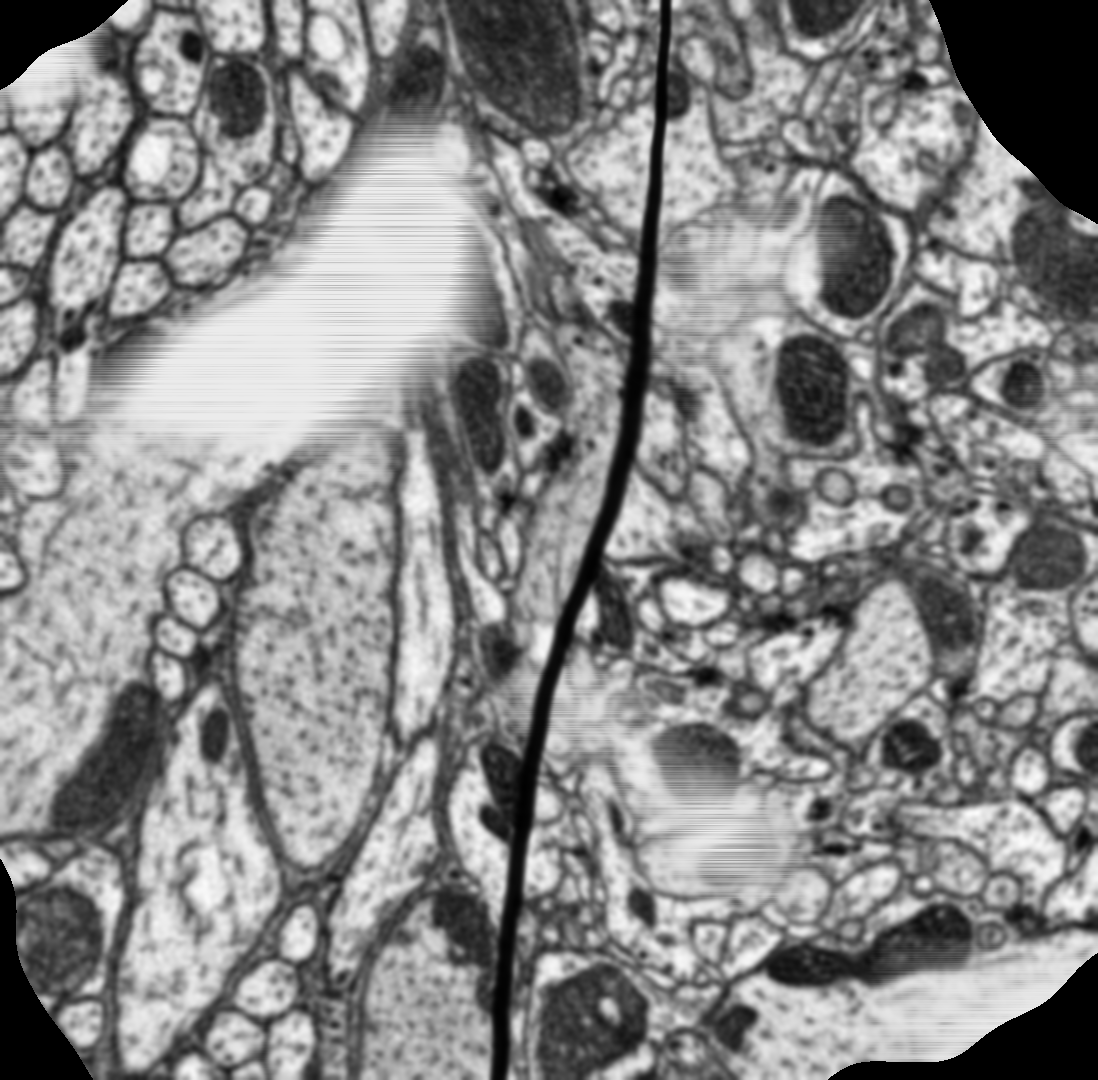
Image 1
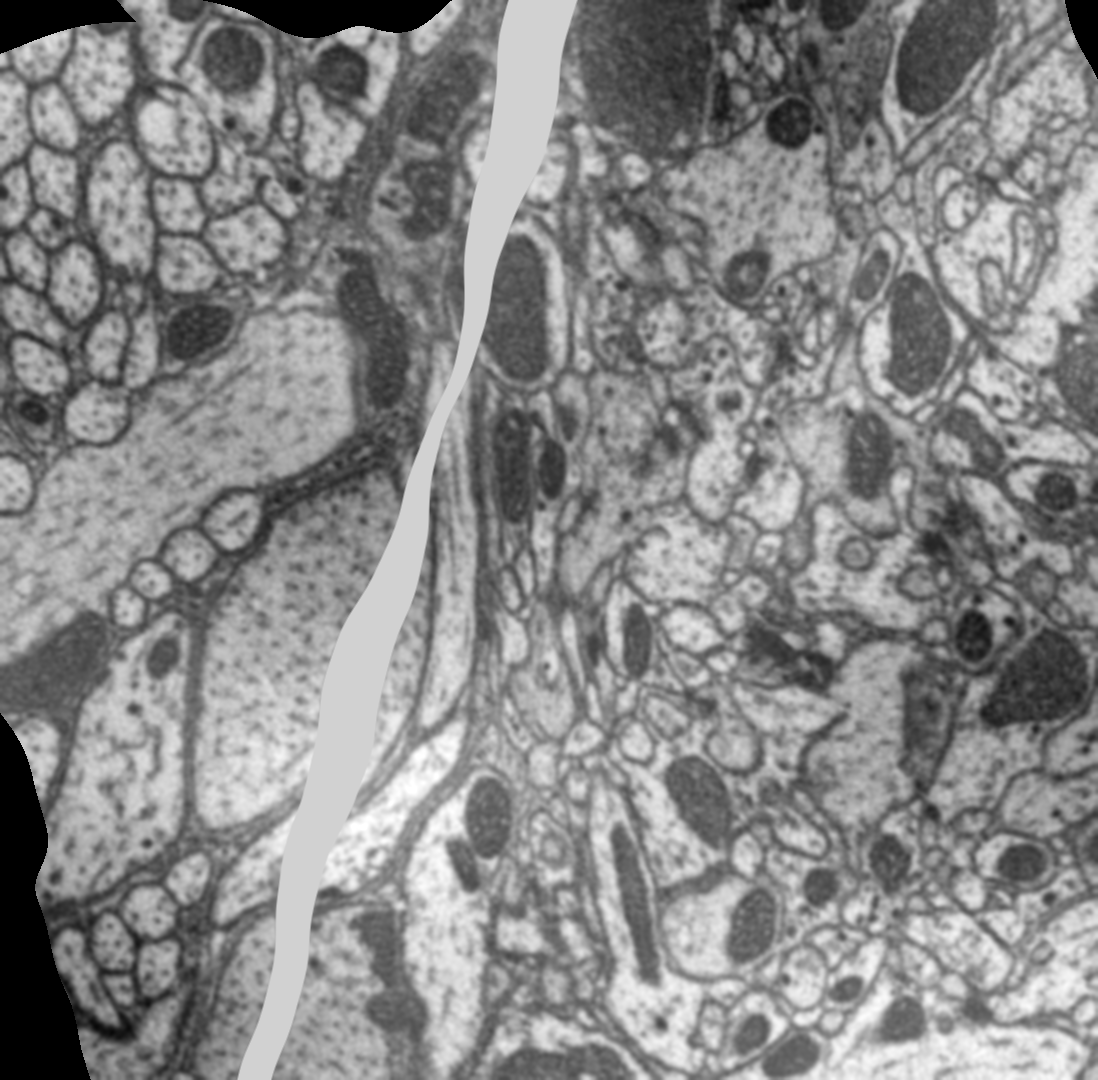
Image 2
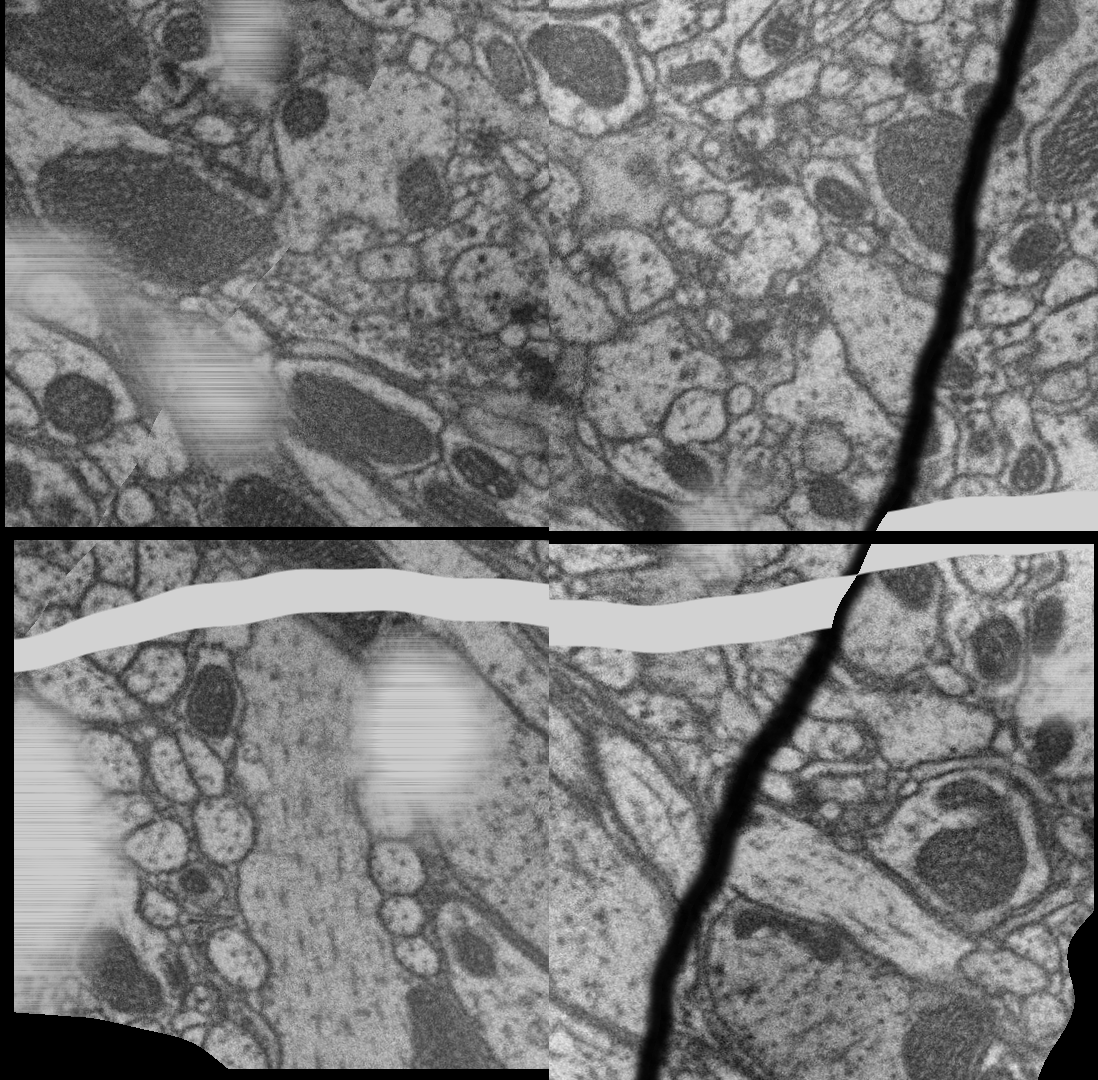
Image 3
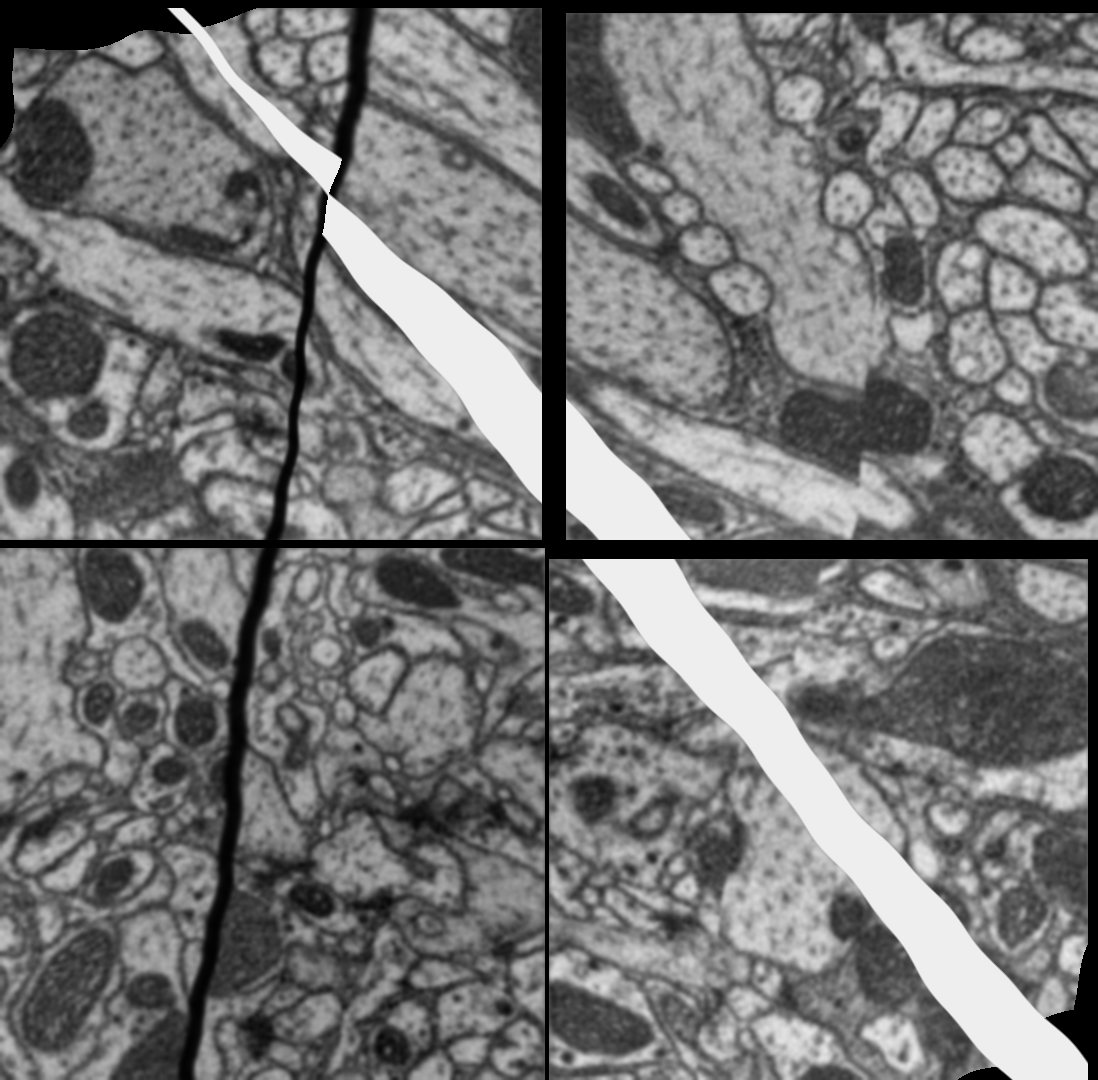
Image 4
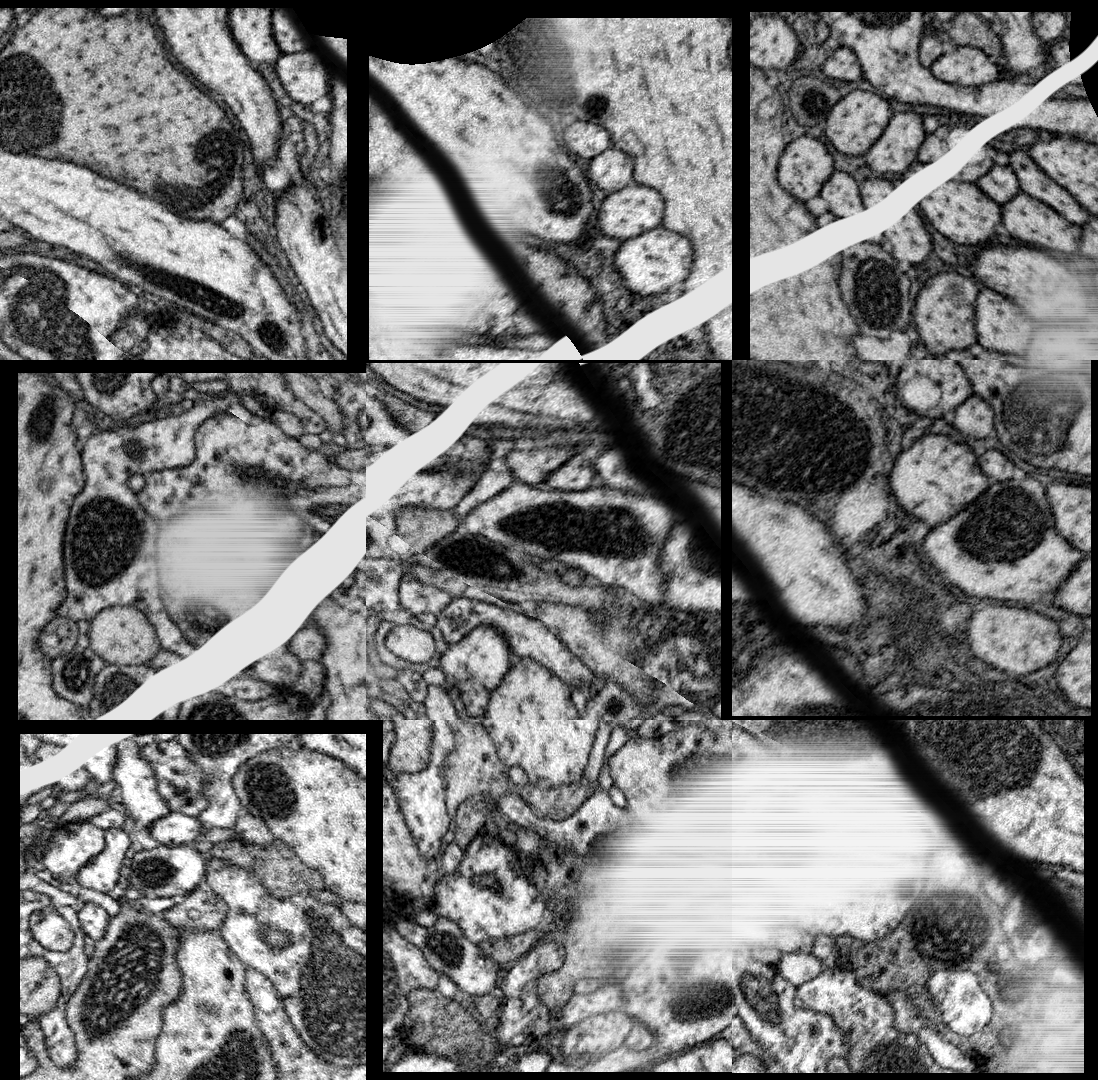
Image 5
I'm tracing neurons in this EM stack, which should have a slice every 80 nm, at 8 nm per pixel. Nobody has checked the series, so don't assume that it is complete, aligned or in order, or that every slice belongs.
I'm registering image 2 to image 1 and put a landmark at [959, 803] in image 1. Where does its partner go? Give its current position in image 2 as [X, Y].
[918, 908]

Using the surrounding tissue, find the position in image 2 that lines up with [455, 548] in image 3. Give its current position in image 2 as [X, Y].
[475, 472]

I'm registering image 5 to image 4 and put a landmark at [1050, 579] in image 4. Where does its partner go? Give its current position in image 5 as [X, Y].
[1016, 625]

